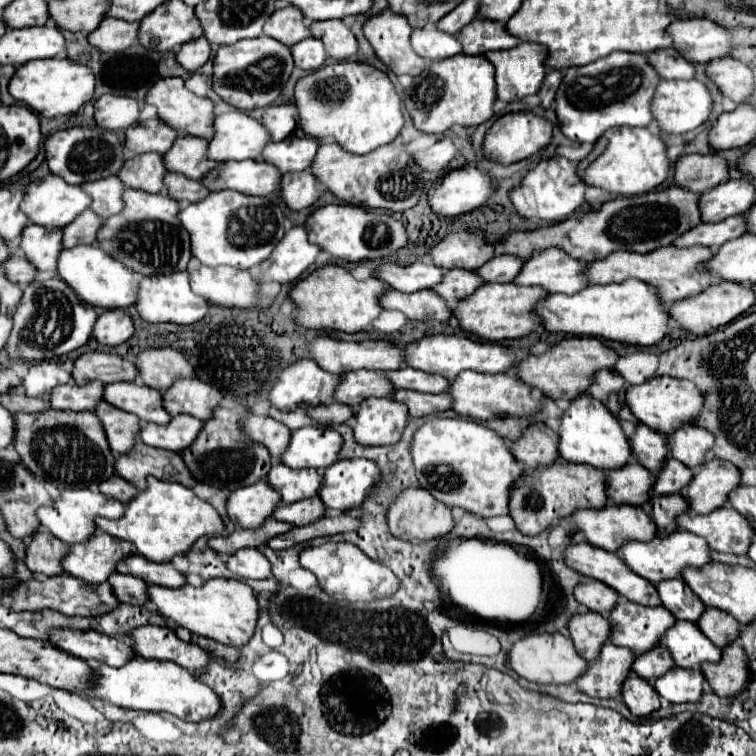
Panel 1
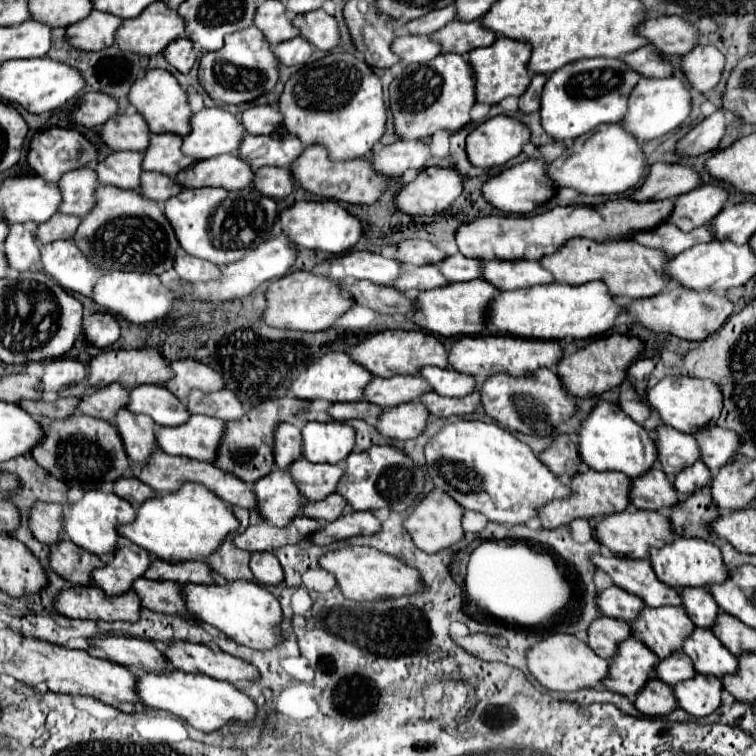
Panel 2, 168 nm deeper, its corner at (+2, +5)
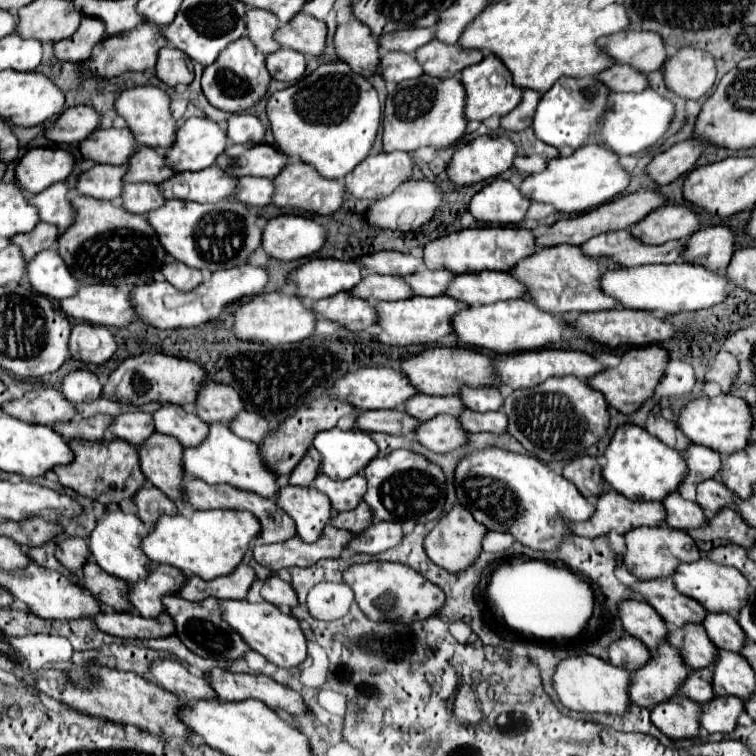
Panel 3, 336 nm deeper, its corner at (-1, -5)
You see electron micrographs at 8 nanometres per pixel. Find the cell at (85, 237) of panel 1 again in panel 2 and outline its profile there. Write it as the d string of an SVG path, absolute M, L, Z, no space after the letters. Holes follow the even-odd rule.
M54 214L50 220L36 224L34 236L36 236L38 244L48 244L54 240L72 240L72 234L76 232L78 224L80 224L78 216Z

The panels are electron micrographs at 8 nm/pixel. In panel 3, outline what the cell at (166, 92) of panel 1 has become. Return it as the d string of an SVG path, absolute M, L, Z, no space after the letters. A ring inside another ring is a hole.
M135 86L135 88L123 90L115 102L115 110L119 116L127 120L139 146L153 146L153 148L169 150L171 144L175 144L177 120L171 114L171 98L165 90L157 86Z

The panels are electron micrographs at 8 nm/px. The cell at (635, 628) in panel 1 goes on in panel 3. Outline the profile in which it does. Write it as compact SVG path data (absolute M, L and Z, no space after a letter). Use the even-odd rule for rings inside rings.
M683 624L681 628L671 628L667 632L667 644L679 650L687 670L711 666L717 654L715 644L711 644L701 624Z

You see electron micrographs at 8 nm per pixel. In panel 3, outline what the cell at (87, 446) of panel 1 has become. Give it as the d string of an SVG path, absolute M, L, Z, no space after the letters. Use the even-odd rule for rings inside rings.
M107 438L107 444L105 440L69 440L69 448L75 454L73 462L53 468L53 472L59 476L59 484L63 484L65 488L71 488L81 496L97 500L103 506L109 506L117 504L123 498L131 498L137 492L137 488L143 486L145 476L139 468L137 448L129 446L125 440Z

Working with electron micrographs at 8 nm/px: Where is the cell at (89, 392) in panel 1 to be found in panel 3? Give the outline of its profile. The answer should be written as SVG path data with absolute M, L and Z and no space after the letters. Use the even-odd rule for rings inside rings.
M123 412L117 414L109 426L109 432L117 438L127 440L131 446L141 444L147 436L155 432L151 414L147 412Z

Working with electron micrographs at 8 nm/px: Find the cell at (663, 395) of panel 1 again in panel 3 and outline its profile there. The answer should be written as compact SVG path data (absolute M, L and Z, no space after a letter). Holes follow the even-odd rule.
M719 394L715 398L695 398L679 410L677 428L693 444L703 444L721 454L729 454L729 452L737 452L745 448L745 444L749 442L751 412L745 400L731 396L731 394Z

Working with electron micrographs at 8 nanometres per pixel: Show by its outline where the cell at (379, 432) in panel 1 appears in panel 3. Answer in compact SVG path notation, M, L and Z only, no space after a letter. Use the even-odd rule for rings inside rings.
M439 414L427 422L421 422L415 430L415 436L419 444L439 454L451 452L467 442L467 434L461 430L457 418L447 414Z

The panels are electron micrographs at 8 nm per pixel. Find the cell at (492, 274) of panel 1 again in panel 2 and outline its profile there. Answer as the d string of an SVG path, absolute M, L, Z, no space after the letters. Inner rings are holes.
M460 252L446 256L440 264L436 264L442 272L442 276L448 282L466 282L466 280L474 280L480 278L480 260L476 258L464 258Z

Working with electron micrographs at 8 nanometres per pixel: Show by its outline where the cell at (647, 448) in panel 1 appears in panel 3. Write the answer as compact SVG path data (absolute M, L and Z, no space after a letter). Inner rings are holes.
M691 444L683 456L687 462L687 474L685 474L683 482L699 484L707 478L715 478L721 468L721 456L707 446Z

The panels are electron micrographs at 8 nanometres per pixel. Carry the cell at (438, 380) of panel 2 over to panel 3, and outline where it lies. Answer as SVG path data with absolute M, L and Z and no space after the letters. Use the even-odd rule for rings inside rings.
M463 386L457 396L465 404L465 408L471 408L477 412L499 410L503 406L503 396L501 396L499 388L495 388L495 386L479 386L479 388Z

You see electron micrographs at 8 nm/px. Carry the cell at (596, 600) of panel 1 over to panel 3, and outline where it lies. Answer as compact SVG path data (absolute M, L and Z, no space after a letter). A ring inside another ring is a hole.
M635 598L621 600L617 604L617 614L625 632L643 640L649 650L655 648L657 642L665 640L667 636L667 626L661 620L661 616L641 600L635 600Z

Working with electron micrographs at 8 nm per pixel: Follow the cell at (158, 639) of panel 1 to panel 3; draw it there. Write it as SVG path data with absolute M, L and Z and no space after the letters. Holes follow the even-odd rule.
M213 668L209 674L209 684L221 700L253 698L269 708L281 708L287 714L301 714L305 710L297 692L263 674L235 674L225 668Z

